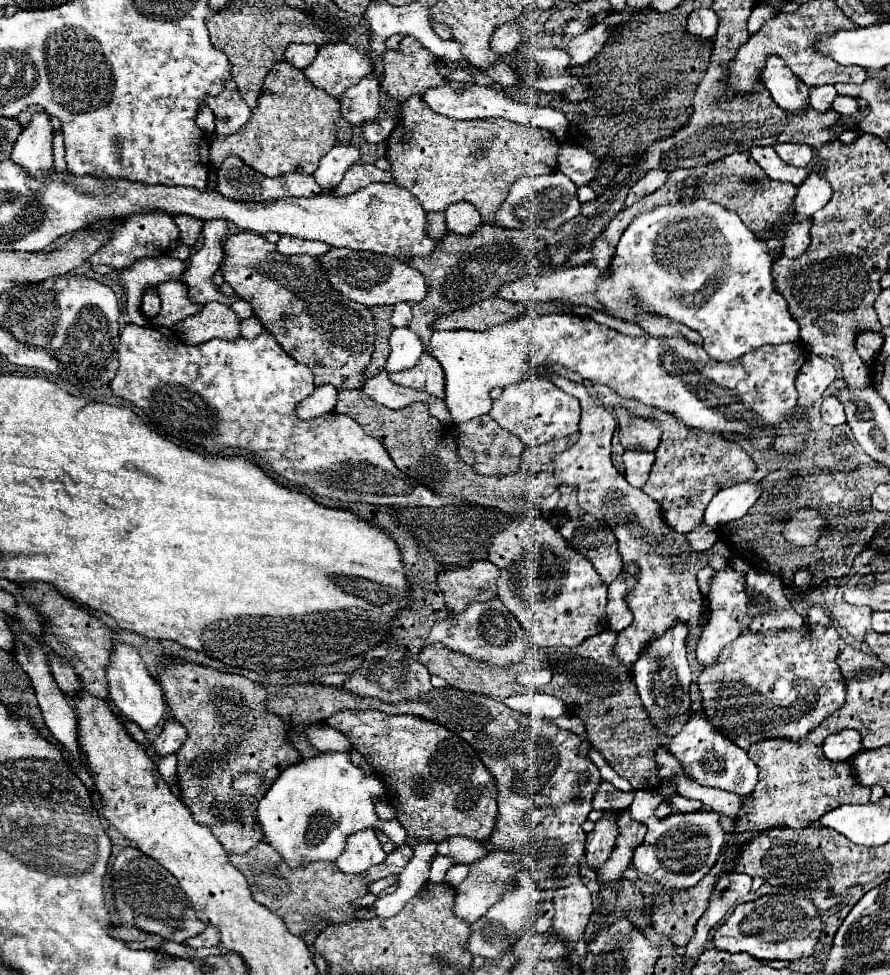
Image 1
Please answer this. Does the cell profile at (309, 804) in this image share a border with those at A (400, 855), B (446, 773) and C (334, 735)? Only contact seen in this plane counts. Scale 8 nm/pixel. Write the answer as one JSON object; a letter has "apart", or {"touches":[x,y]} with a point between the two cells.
{"A":{"touches":[287,865]},"B":{"touches":[382,783]},"C":{"touches":[335,752]}}

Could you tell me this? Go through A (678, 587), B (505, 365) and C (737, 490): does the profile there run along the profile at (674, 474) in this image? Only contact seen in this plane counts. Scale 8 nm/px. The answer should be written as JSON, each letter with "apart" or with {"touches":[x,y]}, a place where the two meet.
{"A":{"touches":[662,512]},"B":{"touches":[661,410]},"C":{"touches":[718,491]}}

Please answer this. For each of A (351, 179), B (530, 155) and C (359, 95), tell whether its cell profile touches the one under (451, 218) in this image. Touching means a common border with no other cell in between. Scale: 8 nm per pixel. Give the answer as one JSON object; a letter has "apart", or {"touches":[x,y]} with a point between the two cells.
{"A":"apart","B":{"touches":[470,203]},"C":"apart"}

